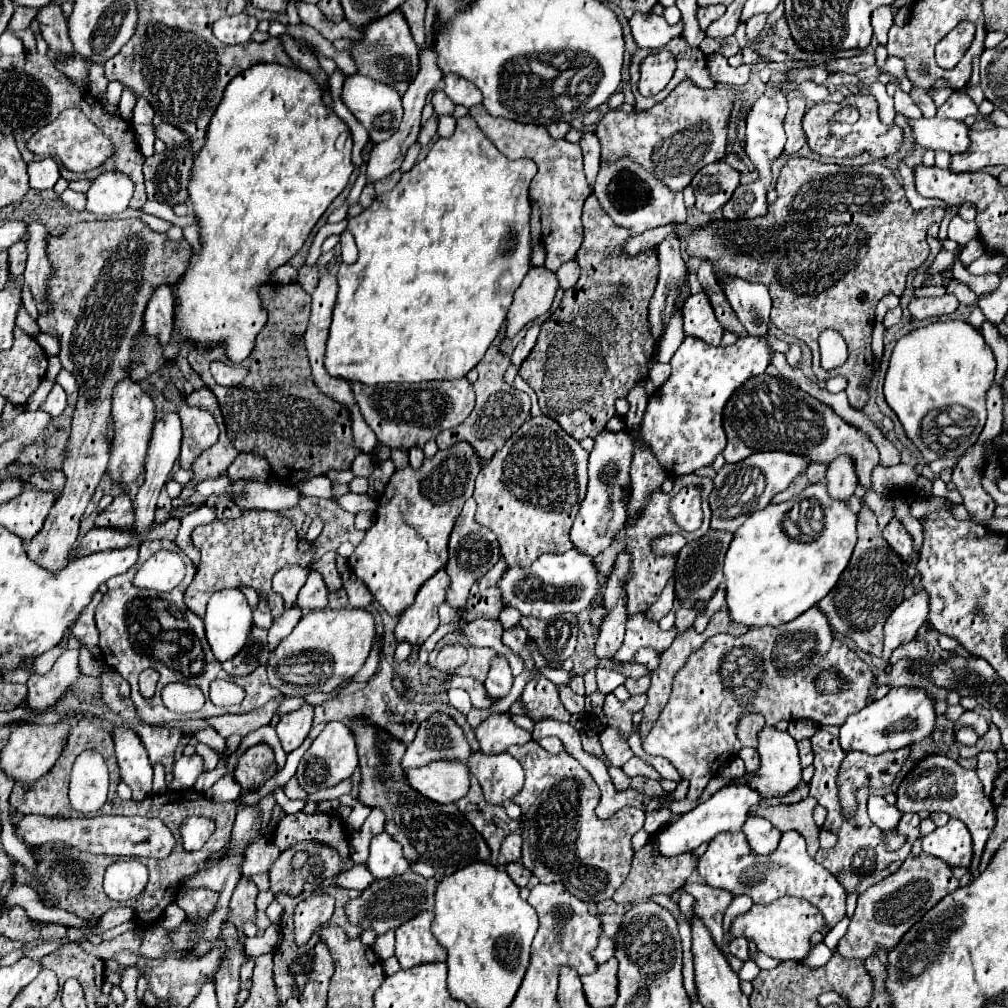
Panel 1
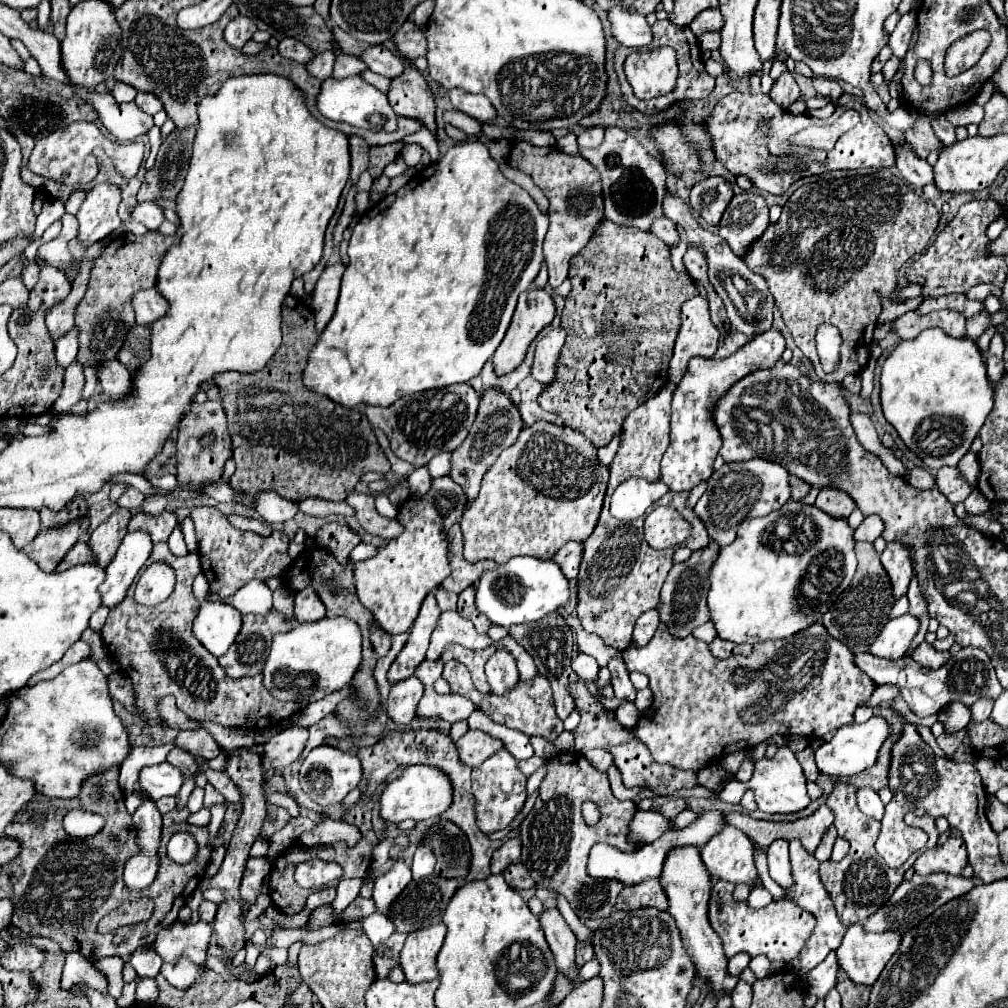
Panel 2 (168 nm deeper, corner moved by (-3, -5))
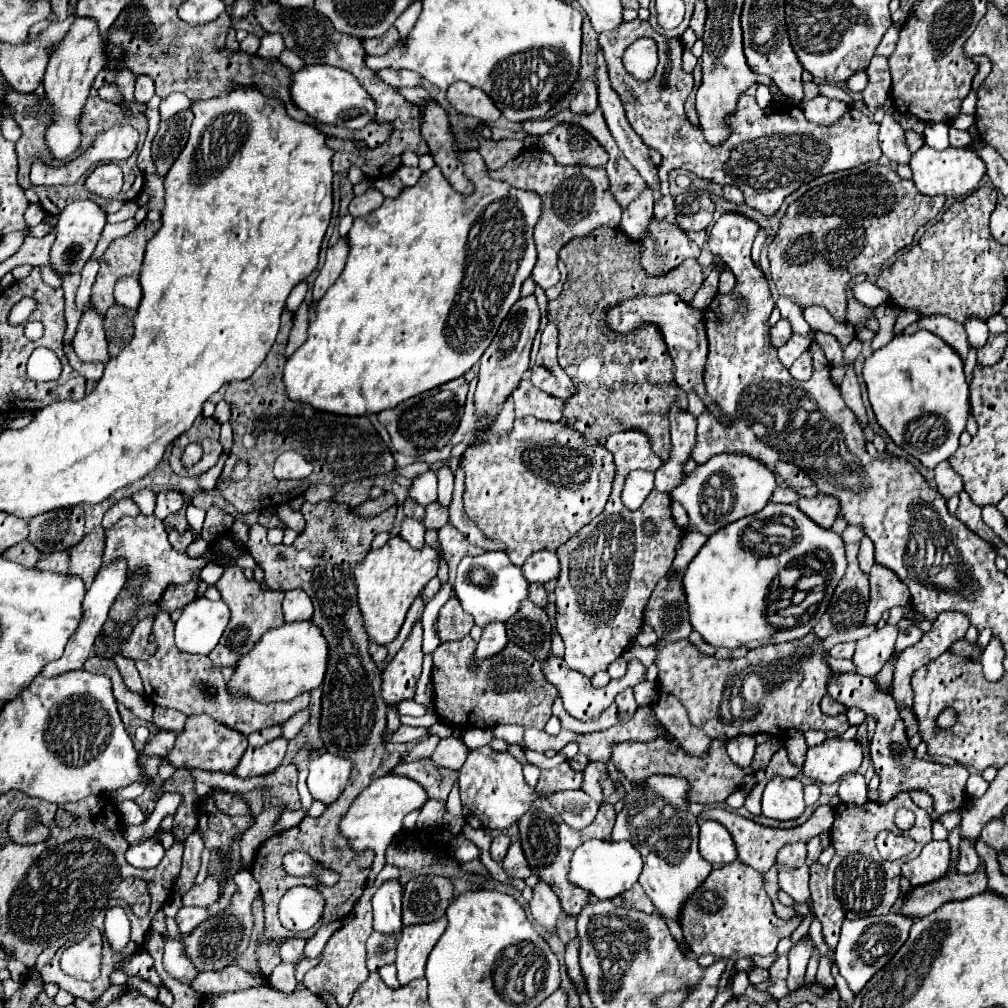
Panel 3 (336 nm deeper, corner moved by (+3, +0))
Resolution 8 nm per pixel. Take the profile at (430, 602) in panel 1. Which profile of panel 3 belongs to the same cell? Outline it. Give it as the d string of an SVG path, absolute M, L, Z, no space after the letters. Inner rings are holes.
M416 622L408 640L382 674L382 698L398 704L414 696L416 680L422 672L422 622Z

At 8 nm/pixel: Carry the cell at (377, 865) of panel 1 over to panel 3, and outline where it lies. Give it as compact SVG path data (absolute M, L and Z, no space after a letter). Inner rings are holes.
M398 878L384 882L372 896L374 908L374 930L376 932L398 932L402 928L402 884Z

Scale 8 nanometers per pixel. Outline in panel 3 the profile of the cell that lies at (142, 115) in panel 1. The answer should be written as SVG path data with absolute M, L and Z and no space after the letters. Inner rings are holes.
M138 76L136 78L136 88L134 88L134 98L138 102L148 102L154 96L154 82L148 76Z

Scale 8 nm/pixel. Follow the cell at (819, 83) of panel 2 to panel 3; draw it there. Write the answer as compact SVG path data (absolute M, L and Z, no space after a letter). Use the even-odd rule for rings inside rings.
M816 96L812 100L802 102L802 110L808 120L814 120L818 124L832 124L844 110L848 108L846 102L842 100L832 100L826 96Z

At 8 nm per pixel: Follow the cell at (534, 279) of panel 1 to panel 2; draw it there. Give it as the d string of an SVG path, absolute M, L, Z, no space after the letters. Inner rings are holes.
M528 289L528 291L524 291L524 293L518 297L518 305L516 305L512 323L510 323L510 327L508 327L508 331L506 331L506 337L504 337L504 341L500 343L500 347L496 349L496 353L494 353L494 357L492 357L496 375L508 375L508 373L516 371L516 369L522 365L530 343L536 339L536 335L538 335L546 325L552 323L554 313L556 313L556 307L554 307L552 295L550 295L546 289Z

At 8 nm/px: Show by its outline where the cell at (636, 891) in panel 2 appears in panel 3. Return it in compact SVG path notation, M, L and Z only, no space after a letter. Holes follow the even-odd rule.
M636 882L630 890L618 894L614 900L612 900L616 906L624 906L624 908L636 908L636 910L642 910L642 912L654 912L654 906L650 902L650 898L646 896L646 892L642 890L642 886Z

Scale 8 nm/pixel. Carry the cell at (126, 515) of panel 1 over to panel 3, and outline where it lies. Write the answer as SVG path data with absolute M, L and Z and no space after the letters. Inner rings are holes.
M96 528L86 534L76 546L70 550L70 572L84 578L86 588L92 584L98 568L102 566L104 554L104 528Z

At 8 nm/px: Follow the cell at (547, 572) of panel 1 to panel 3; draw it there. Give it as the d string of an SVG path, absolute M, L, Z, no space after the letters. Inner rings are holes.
M486 552L486 554L476 556L476 558L470 558L468 556L468 558L464 558L460 562L454 590L456 590L456 596L458 596L460 604L462 604L462 608L468 614L474 616L476 626L486 628L492 622L506 622L508 618L512 618L518 612L520 604L524 600L528 600L528 596L530 596L528 586L530 584L524 578L522 568L520 566L514 566L504 552ZM476 570L484 570L488 574L488 582L478 584L474 580L474 572Z

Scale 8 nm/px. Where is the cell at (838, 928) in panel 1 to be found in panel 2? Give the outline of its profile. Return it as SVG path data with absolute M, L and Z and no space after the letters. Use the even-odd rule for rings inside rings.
M830 953L822 963L802 977L807 992L818 998L825 998L826 991L830 991L830 987L836 985L836 973L838 973L836 955Z

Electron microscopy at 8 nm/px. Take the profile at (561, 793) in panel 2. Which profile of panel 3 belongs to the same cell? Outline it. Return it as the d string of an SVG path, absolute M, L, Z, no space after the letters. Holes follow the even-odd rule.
M562 762L560 766L556 768L550 768L550 770L542 770L542 776L536 784L536 792L538 792L538 798L532 802L530 810L518 820L518 828L520 828L520 842L522 842L522 850L526 854L526 860L532 868L532 872L544 880L546 884L550 884L550 888L554 890L554 894L560 898L560 904L562 904L562 910L570 916L578 916L578 912L582 912L582 908L590 902L590 894L578 886L574 886L570 880L568 880L568 870L570 870L570 858L574 854L574 850L590 840L590 838L600 838L600 840L606 840L610 838L610 832L612 832L612 826L614 826L614 818L616 818L616 810L610 802L604 802L600 804L600 810L598 810L598 816L594 818L594 822L582 830L574 830L570 828L562 818L560 814L556 812L556 808L552 806L550 798L554 792L560 792L564 788L582 788L582 780L570 780L570 764L568 762Z

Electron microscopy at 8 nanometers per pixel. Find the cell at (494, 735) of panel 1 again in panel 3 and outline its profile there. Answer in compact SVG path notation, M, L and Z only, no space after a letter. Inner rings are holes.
M448 736L448 738L442 738L438 748L434 750L432 758L438 766L444 766L444 768L450 768L450 770L460 770L462 764L466 762L470 754L470 748L464 744L462 738L456 738L456 736Z

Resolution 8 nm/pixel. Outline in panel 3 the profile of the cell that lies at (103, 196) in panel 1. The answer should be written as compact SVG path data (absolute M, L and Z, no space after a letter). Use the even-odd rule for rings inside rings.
M74 200L58 216L56 224L56 242L50 252L50 262L60 274L80 272L100 240L102 228L106 226L106 212L92 200Z

